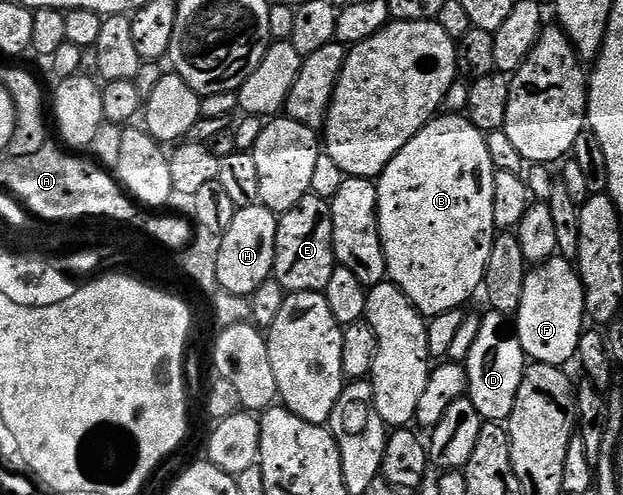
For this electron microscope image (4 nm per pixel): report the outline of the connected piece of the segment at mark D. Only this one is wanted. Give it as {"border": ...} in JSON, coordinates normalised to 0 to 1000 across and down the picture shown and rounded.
{"border":[[[783,630],[770,642],[767,687],[761,687],[761,703],[754,703],[748,733],[753,780],[748,802],[767,824],[770,842],[778,853],[814,855],[825,832],[825,808],[831,808],[831,784],[838,776],[838,760],[844,737],[844,721],[817,644],[807,634]]]}

